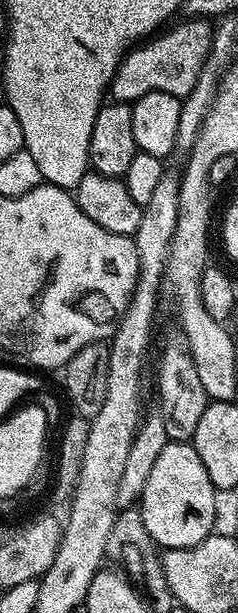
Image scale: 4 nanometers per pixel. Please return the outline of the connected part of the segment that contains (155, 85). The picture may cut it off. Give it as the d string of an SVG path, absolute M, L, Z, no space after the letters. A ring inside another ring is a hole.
M189 17L184 21L186 23L181 23L178 27L170 26L161 33L163 35L158 34L134 46L126 54L118 65L111 84L111 95L116 102L132 105L147 93L171 93L178 97L191 93L200 71L204 69L209 50L212 49L214 28L210 25L208 27L205 24L208 22L201 17Z

